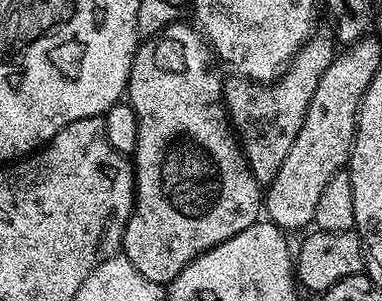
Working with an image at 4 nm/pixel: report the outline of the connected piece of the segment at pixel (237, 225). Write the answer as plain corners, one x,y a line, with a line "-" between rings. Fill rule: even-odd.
183,20
169,24
159,34
144,37
140,41
136,51
135,59
129,72
127,89
125,91
126,101
130,102
133,112
137,112
137,148
133,155
135,168
135,207
127,221
127,227
123,233
122,253
127,259
149,280
160,284
170,284
173,279
185,269
194,258
199,258
207,250
211,250
217,244
237,236
237,232
245,232
254,222
260,221
261,207
265,202
265,194
259,182
253,176
249,164
245,160
243,150
239,147
238,137
227,117
227,106
223,102
224,75
219,75
220,67
217,65
216,55
213,53
208,41
194,25
186,26

